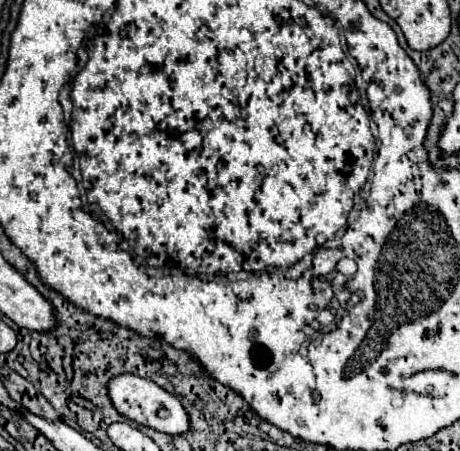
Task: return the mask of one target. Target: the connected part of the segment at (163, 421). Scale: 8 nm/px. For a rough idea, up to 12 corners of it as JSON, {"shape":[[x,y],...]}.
{"shape":[[123,373],[107,383],[127,419],[169,435],[189,431],[179,399]]}

